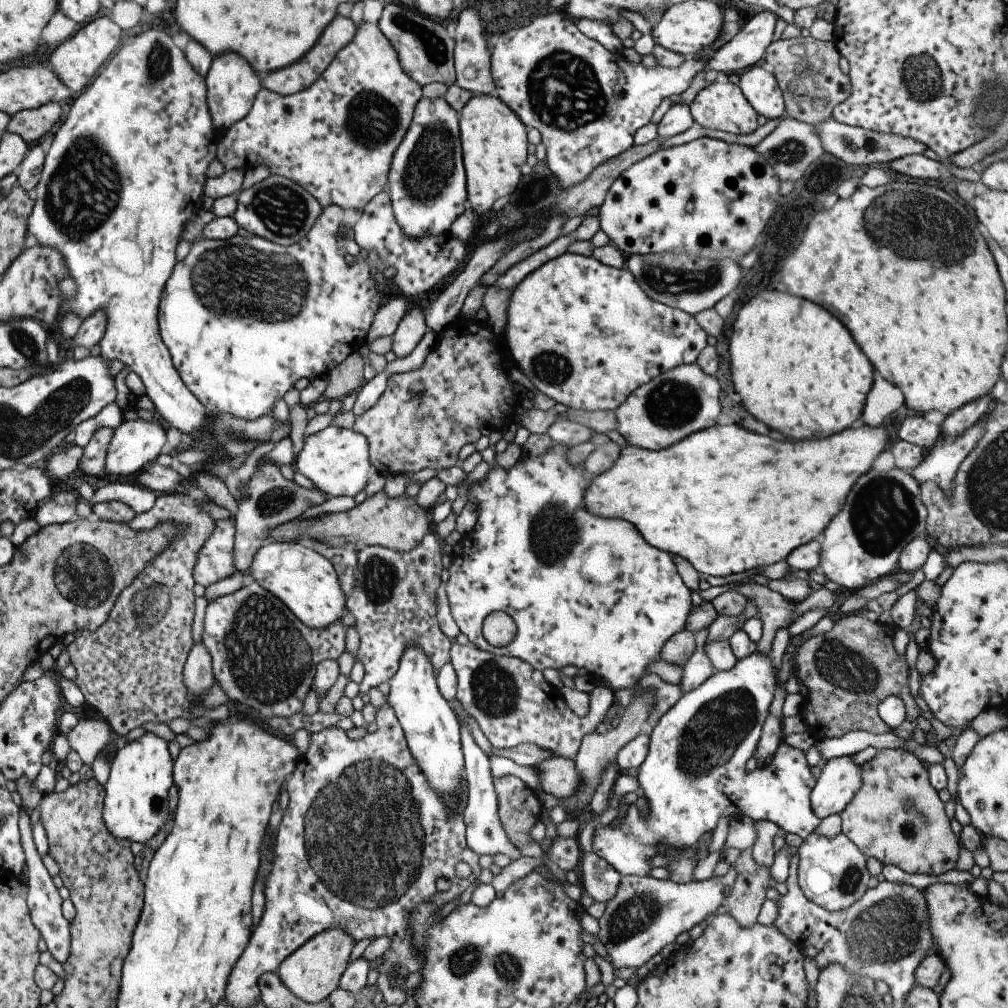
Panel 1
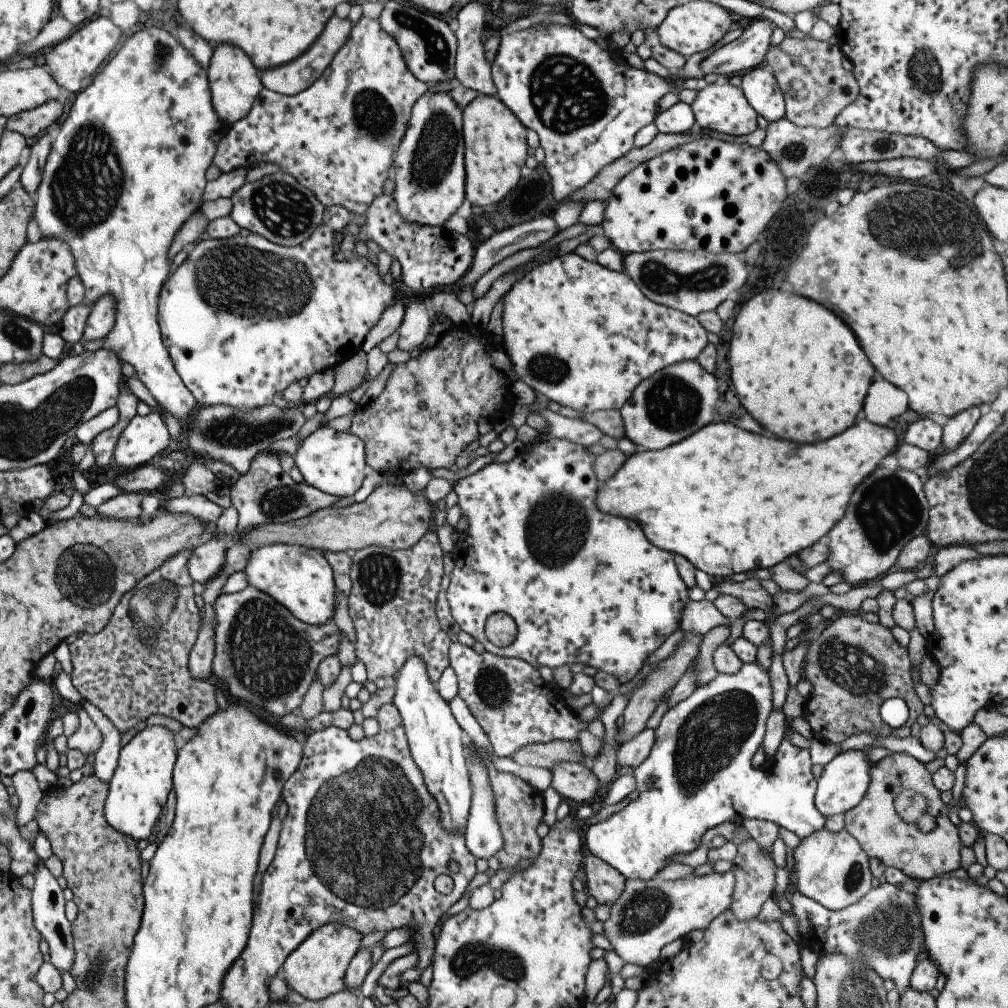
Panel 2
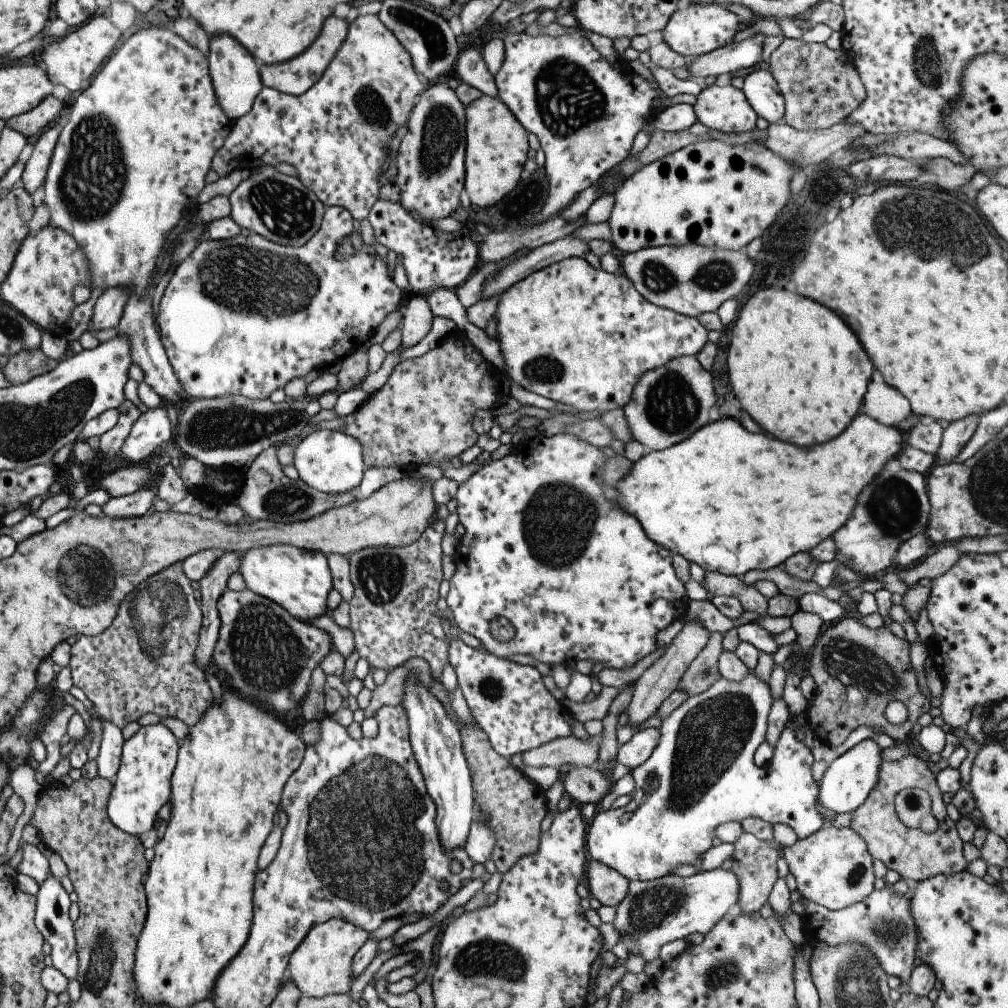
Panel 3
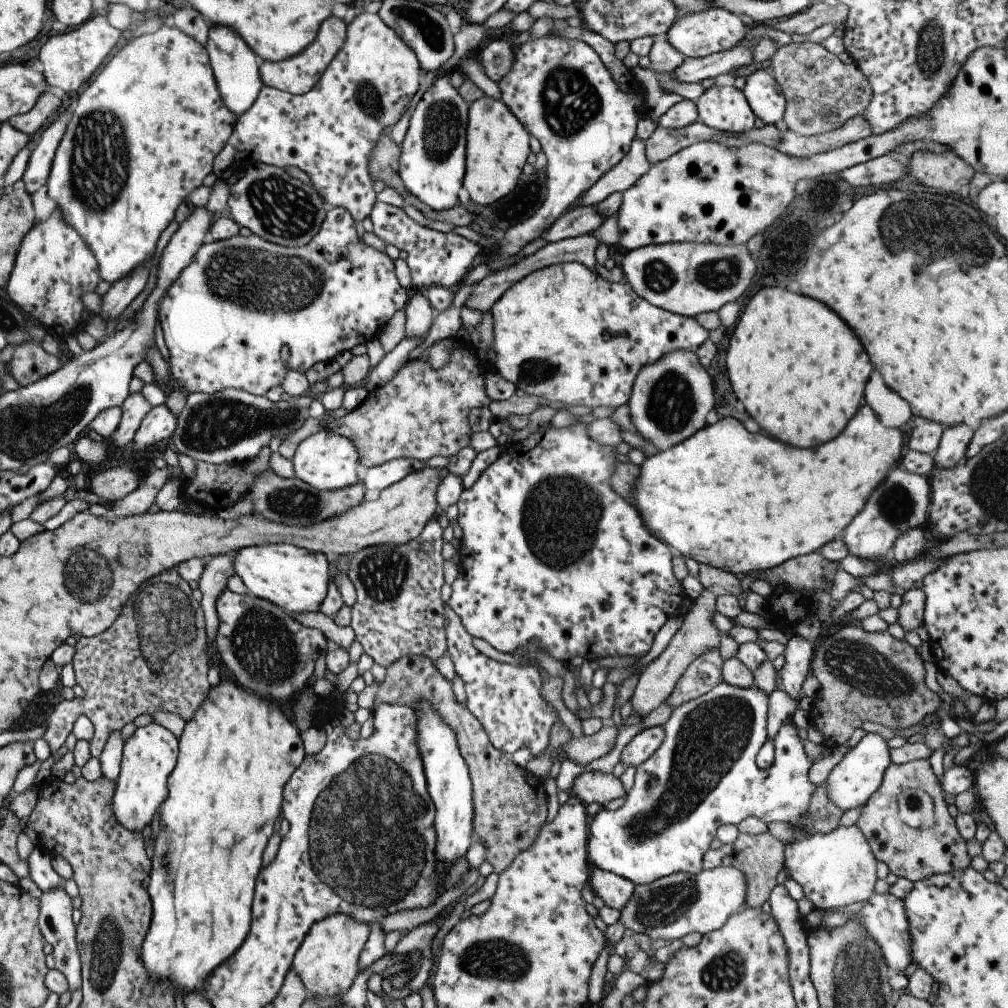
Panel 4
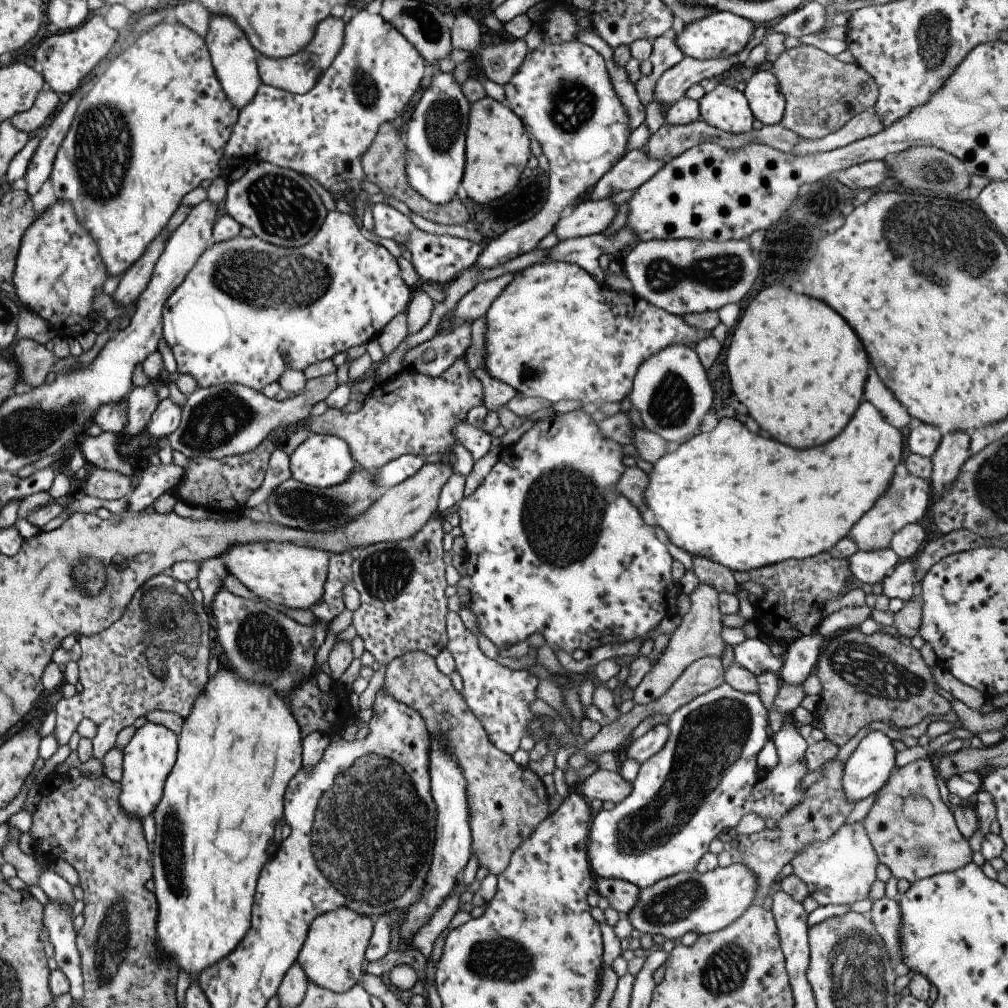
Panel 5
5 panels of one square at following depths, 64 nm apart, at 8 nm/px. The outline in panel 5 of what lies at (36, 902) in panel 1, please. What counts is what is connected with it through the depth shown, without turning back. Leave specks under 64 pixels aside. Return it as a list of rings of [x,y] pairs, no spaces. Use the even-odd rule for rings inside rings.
[[[47,900],[43,904],[43,918],[41,926],[47,930],[47,942],[53,948],[53,964],[69,982],[69,996],[73,1002],[83,1000],[83,976],[81,976],[81,958],[77,954],[75,938],[77,932],[73,930],[73,916],[71,908],[61,902]]]

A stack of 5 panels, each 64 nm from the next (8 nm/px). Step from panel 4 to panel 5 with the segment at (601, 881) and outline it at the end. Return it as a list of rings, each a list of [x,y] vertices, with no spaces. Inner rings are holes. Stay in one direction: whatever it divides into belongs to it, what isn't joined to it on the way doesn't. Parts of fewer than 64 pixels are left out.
[[[593,876],[597,884],[597,894],[601,898],[607,898],[611,910],[615,910],[619,916],[627,916],[629,908],[637,902],[639,888],[625,882],[625,880],[615,880],[615,878],[599,878]]]

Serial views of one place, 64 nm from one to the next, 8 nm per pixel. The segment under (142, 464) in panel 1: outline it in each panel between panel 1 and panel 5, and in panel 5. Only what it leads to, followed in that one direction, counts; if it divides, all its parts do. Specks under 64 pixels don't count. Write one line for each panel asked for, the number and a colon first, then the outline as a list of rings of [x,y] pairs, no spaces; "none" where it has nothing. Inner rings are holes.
2: [[[157,408],[147,416],[135,416],[117,440],[111,464],[123,466],[131,472],[139,466],[157,462],[159,452],[171,442],[163,416],[165,414]]]
3: [[[161,404],[155,410],[147,410],[131,424],[129,436],[123,440],[119,452],[125,462],[137,464],[147,456],[151,456],[155,448],[159,448],[163,442],[169,440],[173,440],[173,430],[167,418],[167,410]]]
4: [[[165,404],[151,408],[143,420],[137,426],[137,432],[131,438],[131,452],[139,454],[145,448],[163,442],[163,440],[171,440],[171,434],[177,426],[177,416],[173,416]]]
5: [[[169,398],[161,400],[153,412],[153,416],[149,416],[143,432],[149,438],[157,438],[159,442],[165,442],[169,434],[175,432],[175,428],[179,426],[181,420],[181,408],[177,404],[173,404]]]

